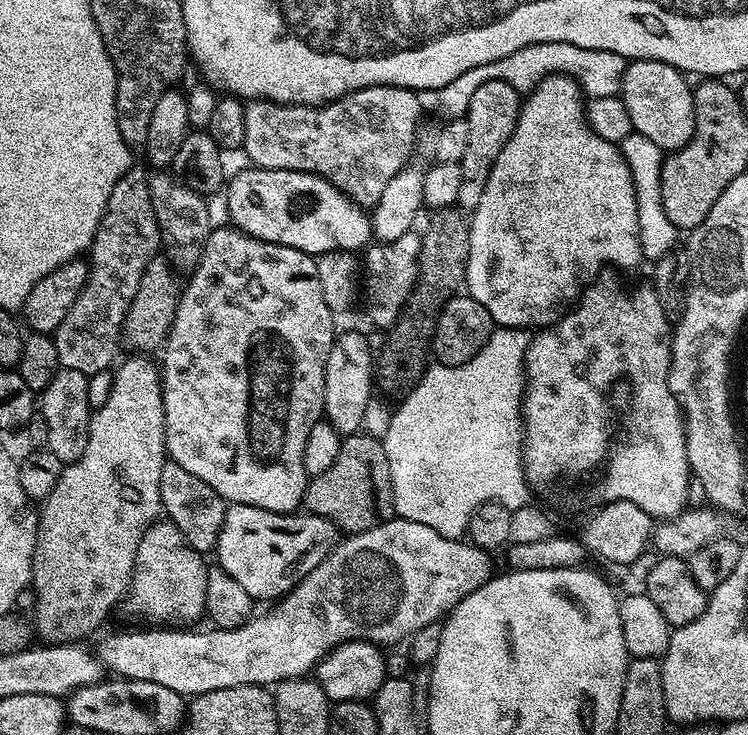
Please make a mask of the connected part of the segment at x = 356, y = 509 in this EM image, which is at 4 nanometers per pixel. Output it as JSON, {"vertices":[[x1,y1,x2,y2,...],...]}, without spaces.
{"vertices":[[363,430,343,437,338,458,330,465,330,470,309,479,303,507,313,516,334,522,344,534,365,532,393,519,396,516,394,486,383,439,369,436]]}

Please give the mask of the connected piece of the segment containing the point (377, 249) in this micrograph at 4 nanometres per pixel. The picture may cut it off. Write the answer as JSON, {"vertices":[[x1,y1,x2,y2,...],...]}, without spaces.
{"vertices":[[415,231,402,238,384,243,373,243,367,249,368,261,362,264,362,300,368,303,368,316,383,330,391,329,400,318,408,297,412,295,418,279,420,236]]}

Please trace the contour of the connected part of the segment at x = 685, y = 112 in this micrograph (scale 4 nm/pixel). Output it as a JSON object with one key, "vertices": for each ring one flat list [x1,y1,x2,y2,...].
{"vertices":[[633,60,622,78,620,96,630,114,633,132,646,134,666,154,677,152,694,134,693,85,680,69,657,60]]}

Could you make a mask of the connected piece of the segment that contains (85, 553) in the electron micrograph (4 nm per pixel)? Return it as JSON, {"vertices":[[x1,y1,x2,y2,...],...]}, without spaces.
{"vertices":[[132,354,129,360,124,360,115,365,112,378,110,398,101,408,92,413,92,421,88,423,88,437,86,438,86,450,74,462,64,465,62,474,55,484,54,490,42,501,42,507,38,512,36,521,36,545,32,555,32,582,31,591,36,591,36,616,34,615,34,632,41,641,50,644,67,644,69,642,83,641,83,636,88,636,108,616,108,611,119,600,125,599,132,582,132,571,136,561,138,542,146,535,148,525,155,524,162,516,160,499,160,483,162,482,162,470,166,461,166,449,164,447,164,390,162,387,162,372,152,361,153,357,148,354]]}

